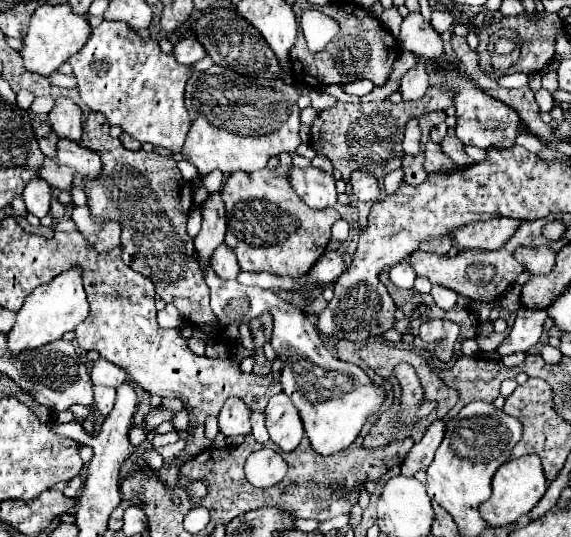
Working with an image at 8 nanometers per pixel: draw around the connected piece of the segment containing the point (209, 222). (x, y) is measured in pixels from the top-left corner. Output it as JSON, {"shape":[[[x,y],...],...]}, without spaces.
{"shape":[[[213,193],[203,205],[203,223],[201,231],[195,237],[195,251],[199,255],[199,267],[203,271],[209,269],[209,261],[213,251],[225,239],[225,209],[219,193]]]}

